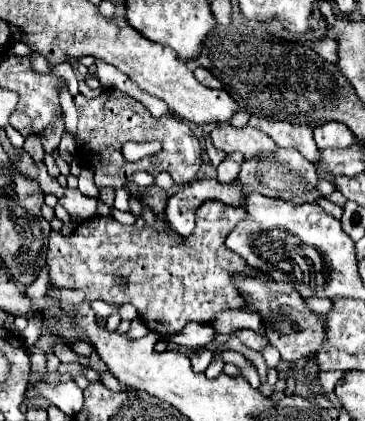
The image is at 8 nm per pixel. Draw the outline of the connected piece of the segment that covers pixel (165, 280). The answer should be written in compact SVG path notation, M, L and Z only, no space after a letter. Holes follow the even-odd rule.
M204 201L196 209L194 233L182 237L170 229L156 231L148 225L138 229L134 225L118 223L112 215L96 215L74 229L66 239L68 249L64 249L60 231L52 231L48 243L50 289L82 289L86 301L76 309L78 315L86 315L94 299L102 299L116 307L130 301L146 327L162 337L180 333L190 321L210 323L220 311L246 307L242 293L234 285L236 275L258 277L264 281L270 279L264 271L250 267L242 257L232 255L224 245L234 223L246 217L244 207L232 207L222 201ZM116 275L128 279L126 289L116 287Z

